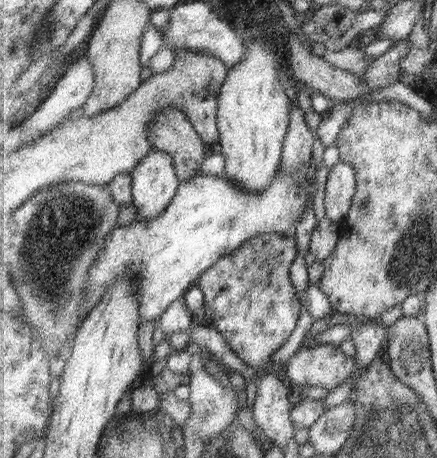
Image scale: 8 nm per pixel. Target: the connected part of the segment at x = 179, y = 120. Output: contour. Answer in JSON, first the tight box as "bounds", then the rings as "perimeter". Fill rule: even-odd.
{"bounds":[148,109,210,183],"perimeter":[[[163,109],[163,113],[157,113],[148,131],[154,149],[162,149],[172,156],[181,183],[202,173],[210,152],[208,144],[184,113],[178,109]]]}

